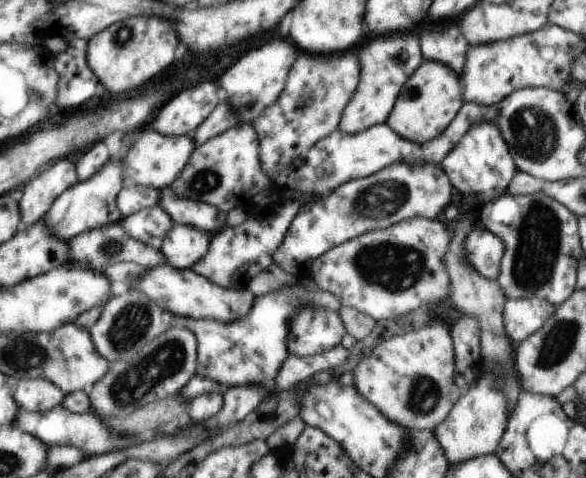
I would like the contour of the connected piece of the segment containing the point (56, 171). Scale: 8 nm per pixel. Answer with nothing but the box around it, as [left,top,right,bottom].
[17,157,79,230]

